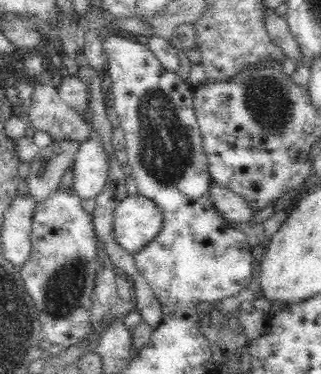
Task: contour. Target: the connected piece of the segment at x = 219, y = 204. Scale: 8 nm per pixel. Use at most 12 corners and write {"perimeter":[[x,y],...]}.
{"perimeter":[[213,181],[210,196],[228,221],[250,223],[258,213],[242,195]]}

